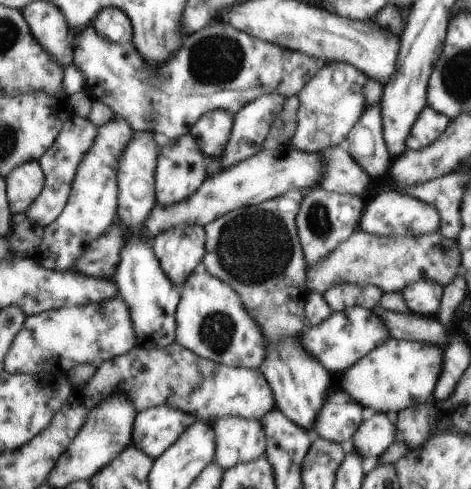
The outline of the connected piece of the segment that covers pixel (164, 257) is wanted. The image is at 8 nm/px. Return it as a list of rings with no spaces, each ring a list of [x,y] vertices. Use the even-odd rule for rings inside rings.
[[[174,227],[160,233],[152,242],[153,251],[166,278],[177,287],[201,268],[205,249],[204,227]]]

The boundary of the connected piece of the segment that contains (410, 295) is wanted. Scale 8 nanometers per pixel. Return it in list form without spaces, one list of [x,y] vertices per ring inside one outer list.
[[[420,279],[408,284],[401,292],[410,312],[423,317],[436,317],[444,288],[430,279]]]

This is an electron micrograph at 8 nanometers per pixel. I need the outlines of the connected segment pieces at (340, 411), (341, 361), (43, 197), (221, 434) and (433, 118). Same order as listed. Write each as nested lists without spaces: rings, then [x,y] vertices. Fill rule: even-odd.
[[[342,390],[331,392],[317,412],[314,434],[330,442],[350,445],[352,435],[360,426],[363,408]]]
[[[352,307],[350,310],[332,314],[318,326],[308,328],[300,334],[301,343],[329,370],[332,376],[338,377],[347,371],[355,362],[364,358],[376,347],[388,339],[387,324],[369,308]]]
[[[72,116],[68,119],[52,146],[39,158],[40,166],[45,174],[45,185],[40,196],[31,204],[26,215],[35,227],[45,227],[52,224],[66,206],[72,183],[79,165],[86,151],[95,143],[97,128],[89,118]]]
[[[219,418],[211,422],[215,434],[215,460],[223,470],[246,464],[264,456],[267,438],[256,419]]]
[[[428,105],[418,115],[407,138],[407,148],[420,150],[430,146],[448,128],[449,118]]]

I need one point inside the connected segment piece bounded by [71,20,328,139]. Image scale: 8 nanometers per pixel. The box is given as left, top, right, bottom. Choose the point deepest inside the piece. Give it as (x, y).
(237, 68)

